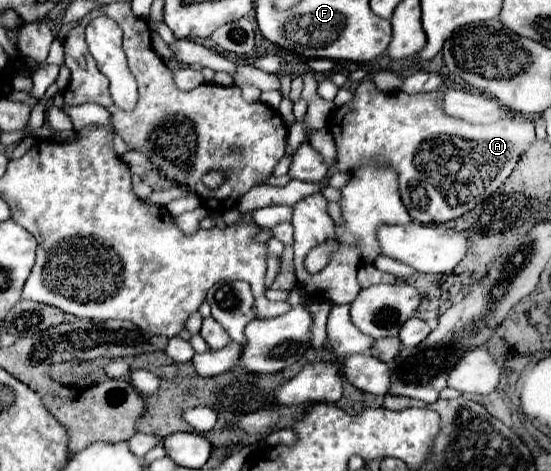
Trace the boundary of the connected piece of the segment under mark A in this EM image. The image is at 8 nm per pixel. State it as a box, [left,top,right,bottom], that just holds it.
[327,80,535,224]

